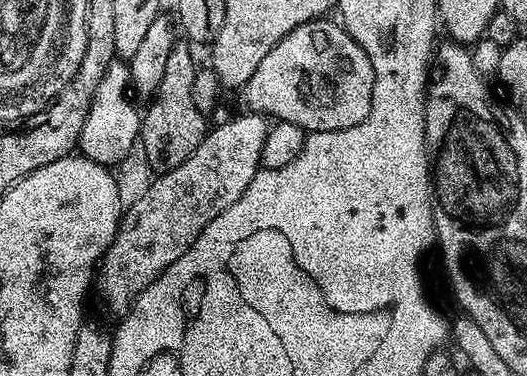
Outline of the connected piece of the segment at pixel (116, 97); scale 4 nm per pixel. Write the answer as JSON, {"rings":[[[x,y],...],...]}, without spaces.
{"rings":[[[117,59],[110,61],[109,70],[103,75],[93,96],[91,107],[87,111],[87,119],[79,142],[80,152],[95,163],[117,167],[129,152],[134,150],[141,136],[143,113],[140,108],[137,110],[136,103],[138,104],[131,96],[128,64]]]}

